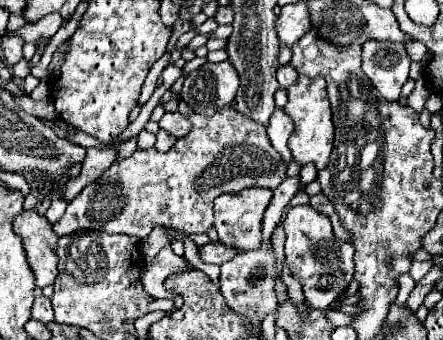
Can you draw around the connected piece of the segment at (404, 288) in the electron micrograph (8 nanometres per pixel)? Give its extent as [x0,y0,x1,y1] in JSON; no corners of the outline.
[395,273,416,306]

